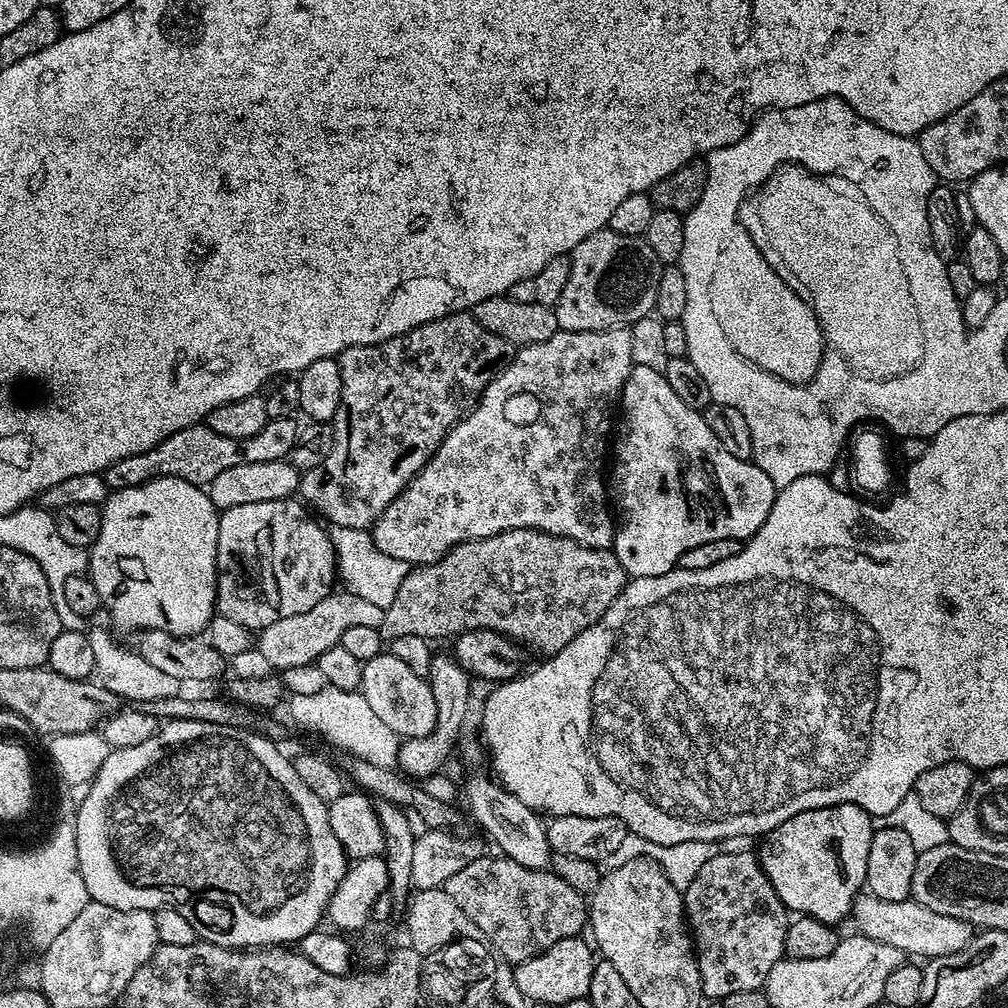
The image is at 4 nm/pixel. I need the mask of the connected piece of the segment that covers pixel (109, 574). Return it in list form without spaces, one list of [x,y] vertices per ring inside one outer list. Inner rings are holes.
[[[163,476],[157,480],[146,482],[142,486],[134,486],[130,490],[112,492],[108,501],[102,505],[100,514],[102,530],[98,530],[98,538],[90,549],[90,575],[94,586],[98,586],[100,603],[103,611],[120,628],[136,628],[135,630],[164,628],[179,637],[195,637],[207,629],[212,617],[217,615],[216,610],[216,555],[218,554],[218,522],[220,512],[213,506],[207,491],[199,484],[191,484],[182,478]]]

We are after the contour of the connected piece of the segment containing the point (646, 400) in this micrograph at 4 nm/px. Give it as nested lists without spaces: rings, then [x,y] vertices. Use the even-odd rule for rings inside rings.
[[[650,366],[633,367],[630,378],[626,378],[626,386],[620,394],[618,404],[621,409],[624,407],[624,433],[621,434],[620,441],[617,444],[615,441],[614,444],[614,456],[616,452],[614,500],[615,503],[616,500],[620,503],[620,516],[618,512],[618,527],[614,532],[611,551],[616,553],[618,562],[624,567],[624,571],[629,577],[667,577],[679,565],[682,554],[686,554],[686,550],[694,550],[694,546],[702,546],[702,542],[718,542],[718,538],[734,538],[744,542],[763,526],[776,501],[778,490],[774,486],[774,482],[770,482],[766,470],[762,470],[752,460],[734,458],[734,454],[730,454],[730,450],[726,450],[726,446],[722,446],[722,442],[718,442],[718,434],[714,434],[714,430],[710,430],[710,426],[706,426],[703,411],[686,406],[686,402],[682,402],[682,398],[678,398],[678,394],[674,394],[674,389],[670,387],[670,382],[666,382],[663,372],[650,370]]]

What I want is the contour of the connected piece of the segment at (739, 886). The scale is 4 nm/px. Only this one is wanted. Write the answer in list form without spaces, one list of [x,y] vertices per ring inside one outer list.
[[[720,850],[694,877],[694,882],[683,893],[684,911],[687,927],[690,929],[698,970],[701,974],[701,990],[710,1001],[723,1002],[730,994],[738,990],[763,989],[770,970],[779,960],[785,959],[786,930],[790,913],[778,898],[770,878],[760,865],[760,857],[755,851],[734,852]]]

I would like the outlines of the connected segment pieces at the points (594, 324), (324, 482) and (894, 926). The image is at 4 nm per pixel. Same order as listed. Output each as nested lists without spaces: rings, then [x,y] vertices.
[[[605,230],[582,238],[582,242],[578,242],[578,246],[570,253],[570,279],[562,289],[562,298],[558,298],[554,309],[560,331],[605,332],[607,328],[630,326],[638,322],[638,318],[653,315],[661,271],[662,265],[654,250],[650,250],[648,243],[639,236],[614,234]]]
[[[465,310],[443,316],[434,322],[426,322],[422,326],[410,329],[409,332],[404,332],[401,336],[383,340],[380,344],[367,344],[365,348],[348,348],[340,353],[338,359],[342,370],[342,402],[336,411],[335,420],[331,421],[334,446],[330,450],[330,458],[326,458],[326,462],[322,462],[322,466],[311,468],[309,472],[301,475],[298,492],[303,503],[309,509],[319,513],[329,525],[337,528],[363,528],[368,530],[375,524],[376,519],[384,513],[386,506],[390,506],[390,502],[394,502],[394,498],[398,498],[398,494],[402,494],[405,486],[424,469],[426,462],[438,450],[438,446],[444,441],[448,431],[475,408],[493,376],[508,363],[510,345],[502,338],[498,338],[498,334],[490,334],[490,330],[486,330],[486,326],[482,326],[472,317],[471,311]]]
[[[861,894],[852,906],[850,920],[856,923],[855,931],[859,935],[886,942],[886,946],[898,946],[898,950],[912,958],[954,954],[968,945],[974,935],[973,925],[950,918],[950,914],[938,914],[911,898],[902,902],[886,902],[871,894]]]

